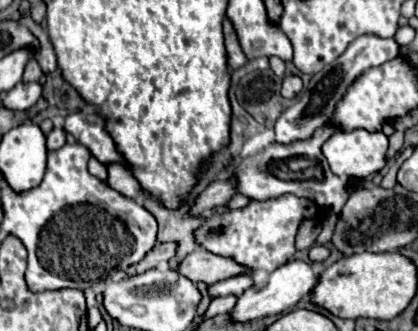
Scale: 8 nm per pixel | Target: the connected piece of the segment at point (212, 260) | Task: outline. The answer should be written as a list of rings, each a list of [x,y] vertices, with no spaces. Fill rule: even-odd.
[[[204,248],[194,250],[184,258],[184,262],[178,266],[178,272],[188,276],[192,282],[222,282],[240,274],[248,274],[250,268],[236,262],[228,256],[216,256]]]

